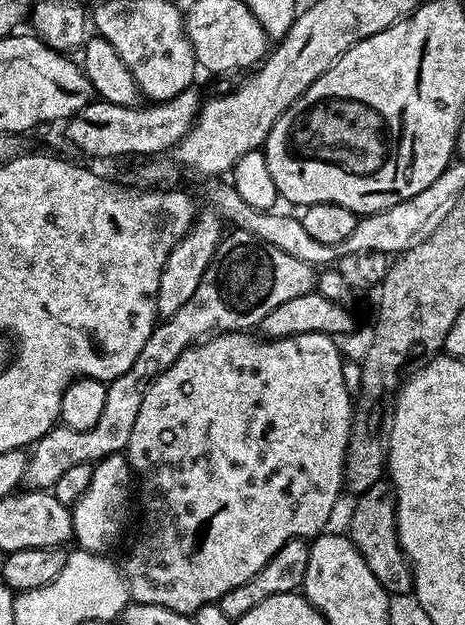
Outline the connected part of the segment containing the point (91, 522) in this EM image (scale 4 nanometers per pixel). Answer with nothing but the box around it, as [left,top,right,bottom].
[71,455,134,554]

